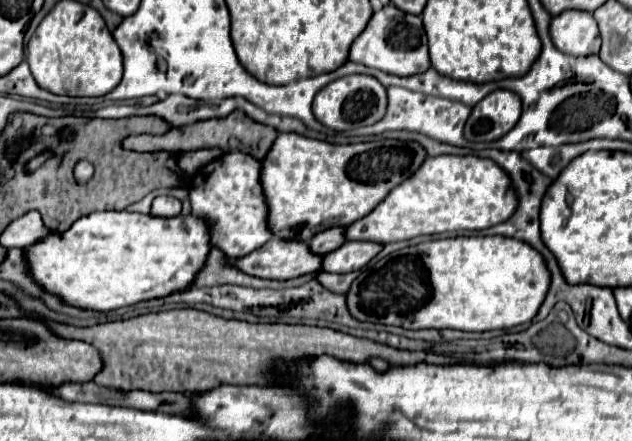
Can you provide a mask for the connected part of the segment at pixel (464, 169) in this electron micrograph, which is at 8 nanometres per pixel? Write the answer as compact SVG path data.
M439 155L427 157L425 163L407 181L397 185L367 217L351 223L347 239L393 243L419 235L439 235L447 231L481 231L499 225L515 213L515 191L509 187L507 173L475 155Z

